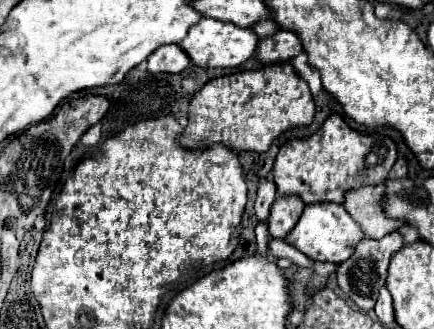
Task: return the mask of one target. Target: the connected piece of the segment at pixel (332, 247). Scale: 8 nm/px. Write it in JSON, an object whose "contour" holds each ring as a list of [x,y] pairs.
{"contour":[[[310,204],[304,208],[304,214],[300,216],[294,230],[288,234],[286,242],[296,246],[314,262],[342,264],[354,254],[354,248],[362,238],[364,238],[362,228],[358,226],[356,220],[350,218],[342,204]]]}

